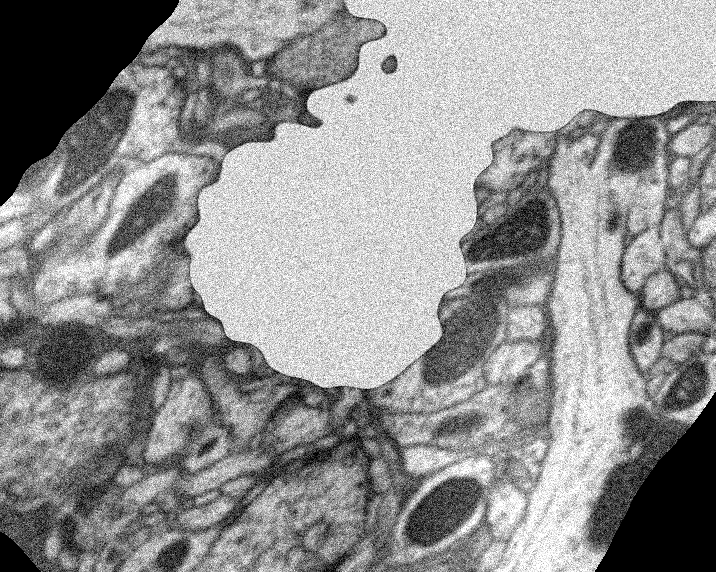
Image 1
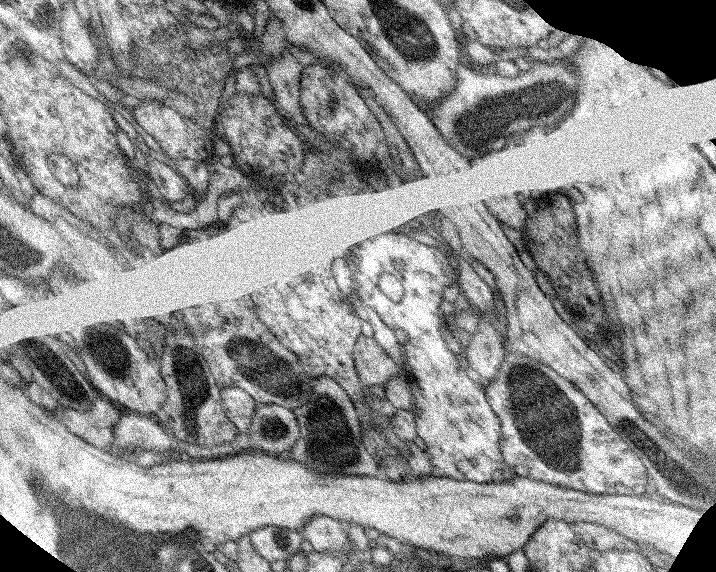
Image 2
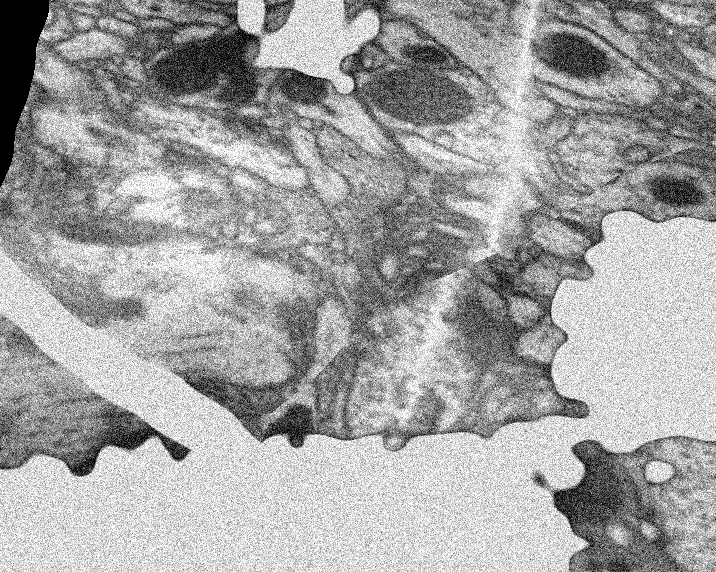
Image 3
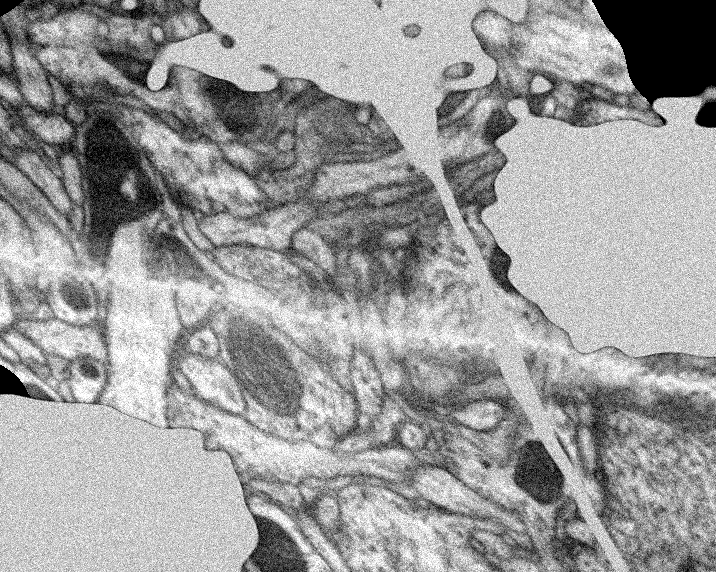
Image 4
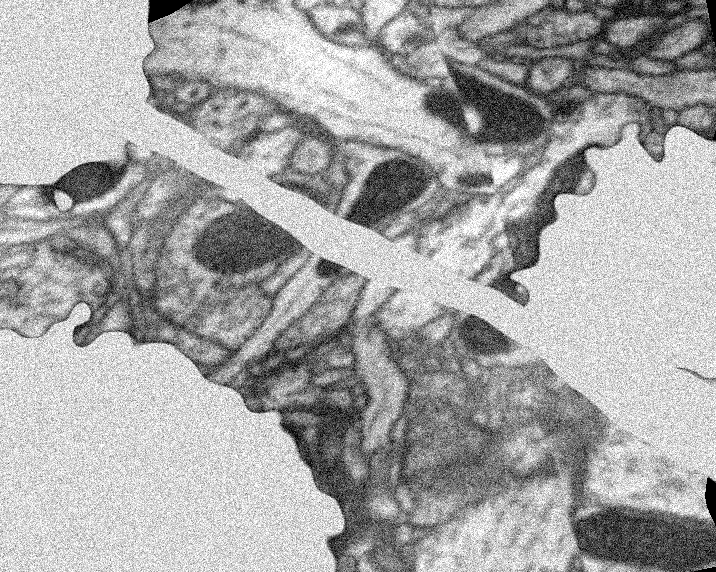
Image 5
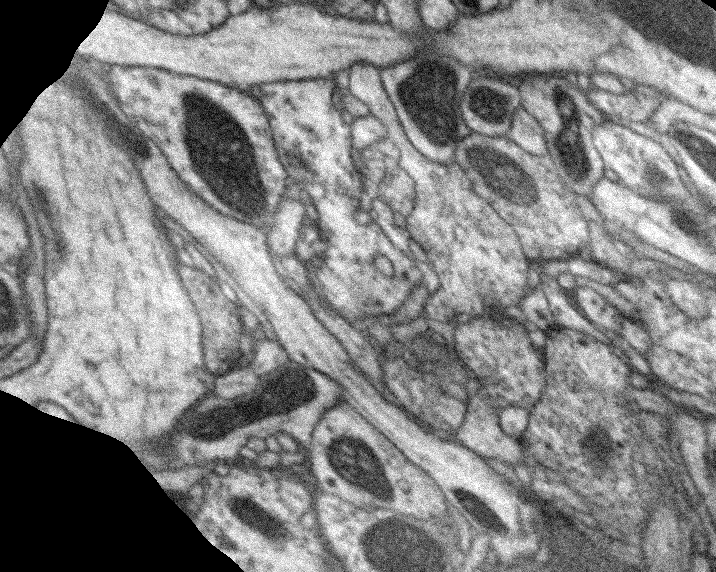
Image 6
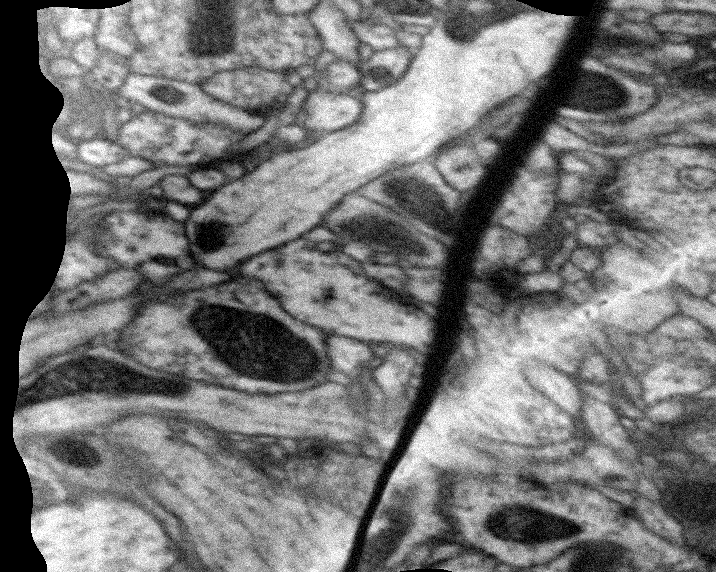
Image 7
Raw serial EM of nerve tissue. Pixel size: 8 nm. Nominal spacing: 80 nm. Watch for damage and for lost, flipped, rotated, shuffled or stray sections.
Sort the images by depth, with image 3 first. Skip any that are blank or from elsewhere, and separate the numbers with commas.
3, 4, 5, 1, 7, 2, 6

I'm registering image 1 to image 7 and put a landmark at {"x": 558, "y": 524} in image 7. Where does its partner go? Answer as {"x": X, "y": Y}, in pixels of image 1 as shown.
{"x": 135, "y": 232}

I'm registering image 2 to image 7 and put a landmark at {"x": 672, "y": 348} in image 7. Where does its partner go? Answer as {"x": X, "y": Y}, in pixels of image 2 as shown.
{"x": 174, "y": 59}

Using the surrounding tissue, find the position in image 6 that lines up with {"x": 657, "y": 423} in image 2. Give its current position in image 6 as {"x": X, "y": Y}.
{"x": 108, "y": 151}

